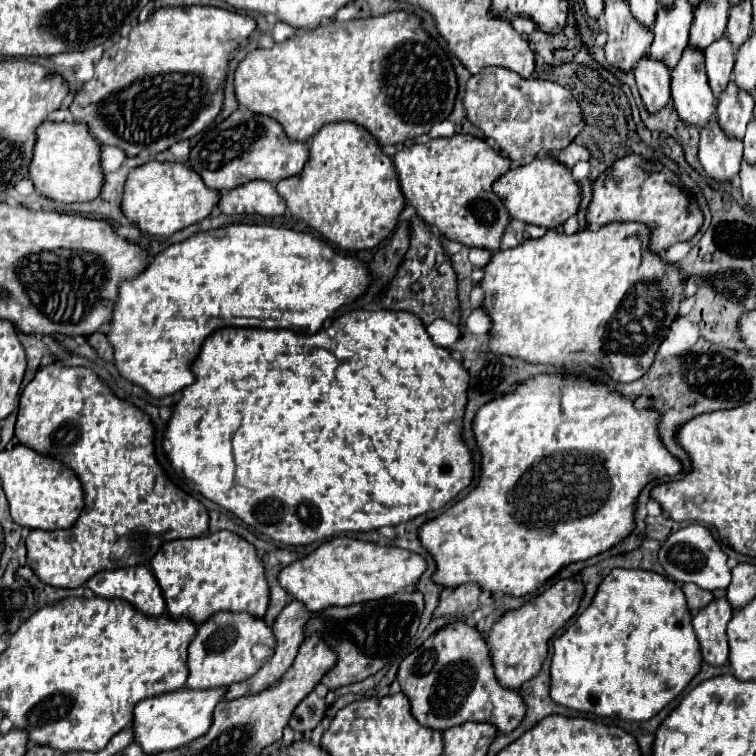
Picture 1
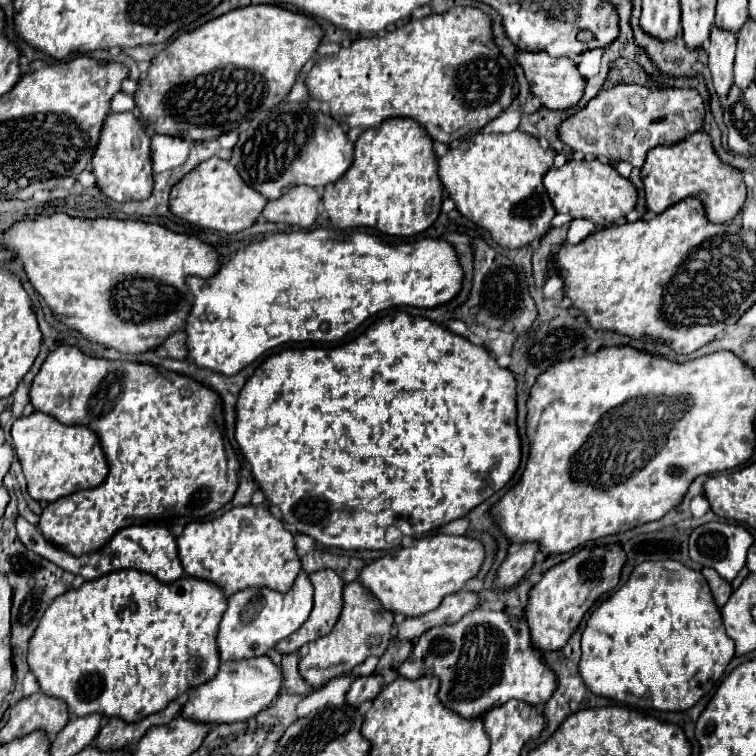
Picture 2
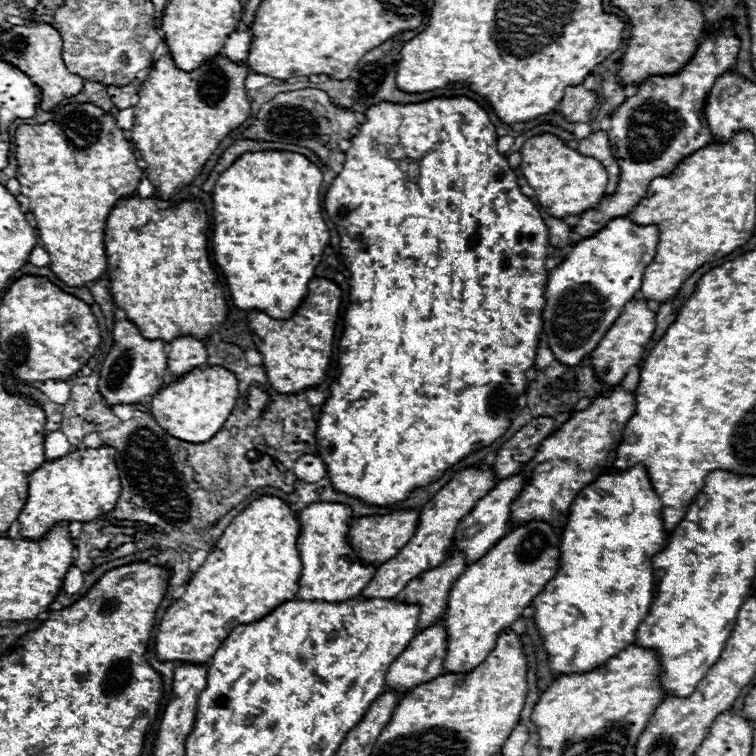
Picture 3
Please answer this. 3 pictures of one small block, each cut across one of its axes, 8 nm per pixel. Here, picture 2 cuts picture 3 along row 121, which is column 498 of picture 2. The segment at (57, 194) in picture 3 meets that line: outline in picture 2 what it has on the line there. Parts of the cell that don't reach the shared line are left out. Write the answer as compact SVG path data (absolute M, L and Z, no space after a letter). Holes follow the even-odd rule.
M454 6L442 14L408 20L382 36L356 38L348 46L344 44L340 52L318 58L304 82L310 98L326 102L330 106L330 116L348 128L358 126L366 130L380 126L386 118L406 116L416 120L432 140L444 144L466 136L470 130L480 130L506 110L518 92L514 70L492 40L490 18L480 8L470 6Z

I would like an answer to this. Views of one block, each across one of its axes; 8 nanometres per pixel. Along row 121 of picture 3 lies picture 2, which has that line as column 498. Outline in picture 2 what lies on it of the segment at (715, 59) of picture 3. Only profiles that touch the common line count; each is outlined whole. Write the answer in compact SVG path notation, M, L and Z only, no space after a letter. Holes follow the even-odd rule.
M474 610L466 614L460 622L450 626L436 626L420 636L418 644L414 646L412 654L406 662L400 664L398 674L404 678L420 678L420 676L436 676L440 680L438 700L452 712L460 714L462 718L480 718L490 708L502 706L504 702L516 698L526 704L538 706L546 704L556 688L556 680L552 680L552 672L540 664L540 650L534 650L530 644L528 626L524 620L508 616L504 612L492 610Z

